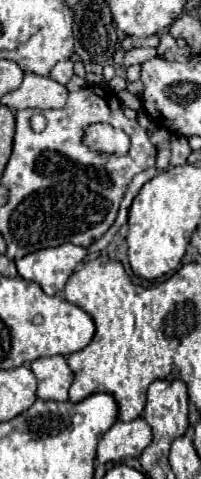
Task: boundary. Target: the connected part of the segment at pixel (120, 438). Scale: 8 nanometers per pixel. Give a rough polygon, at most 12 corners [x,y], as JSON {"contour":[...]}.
{"contour":[[138,417],[116,421],[98,443],[98,461],[138,457],[152,441]]}

